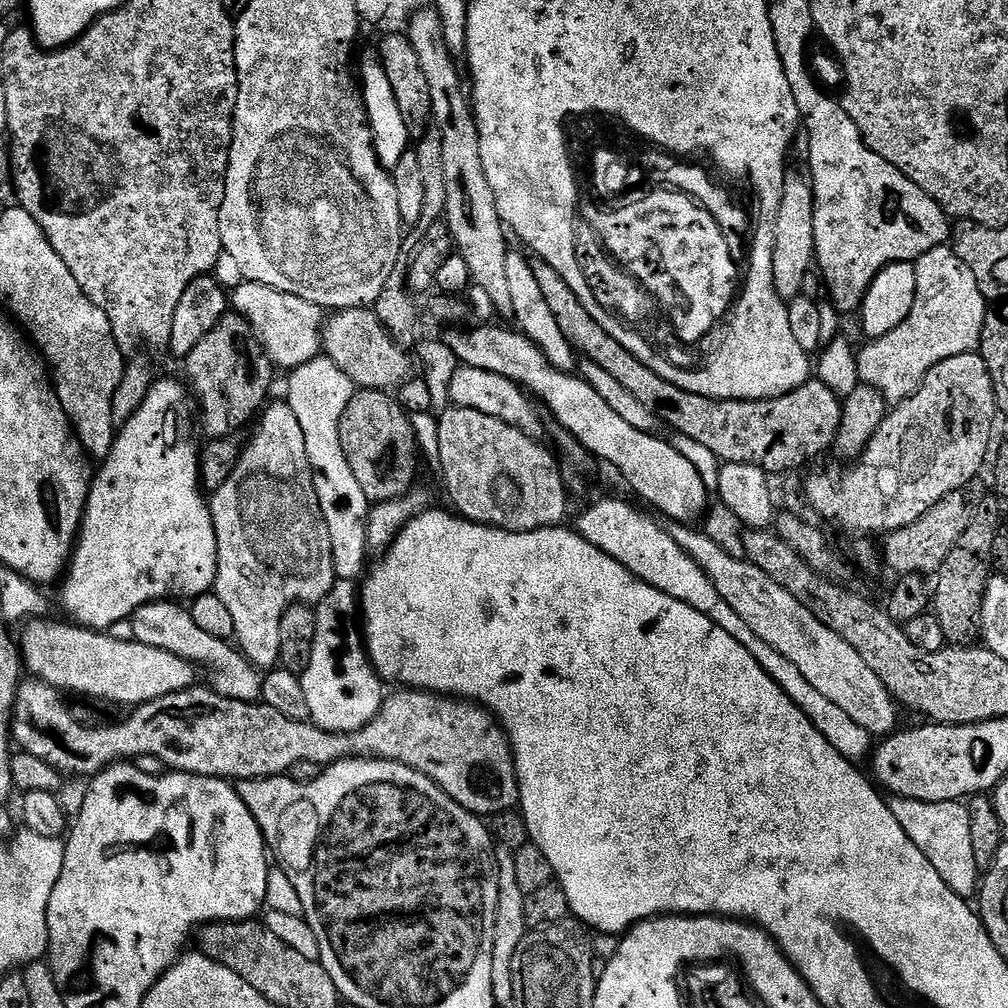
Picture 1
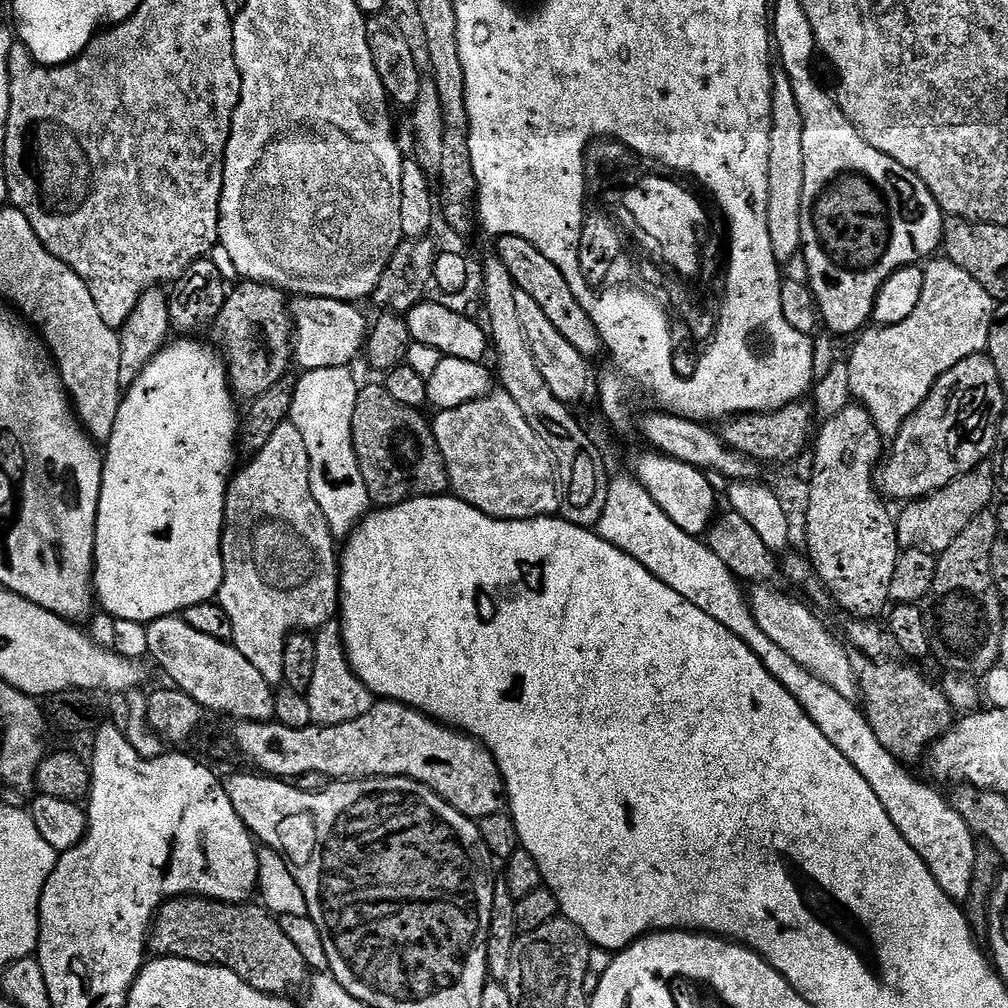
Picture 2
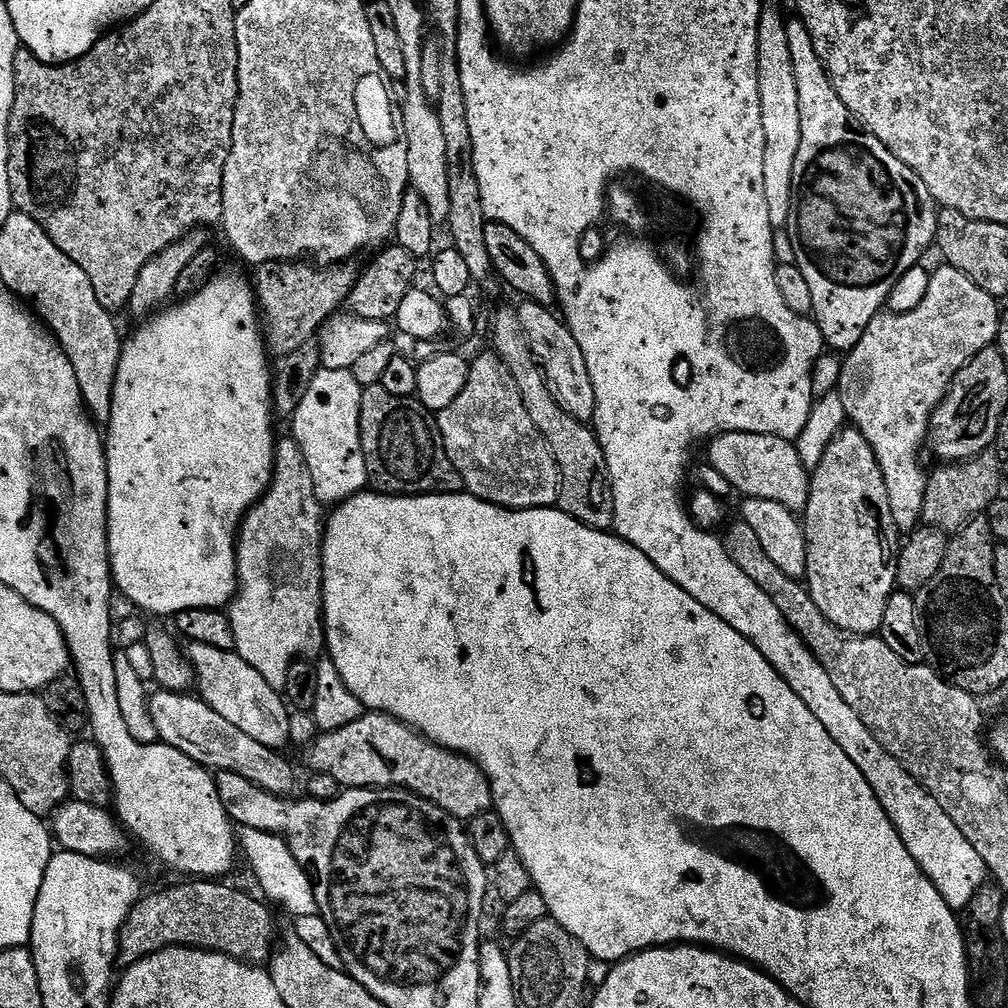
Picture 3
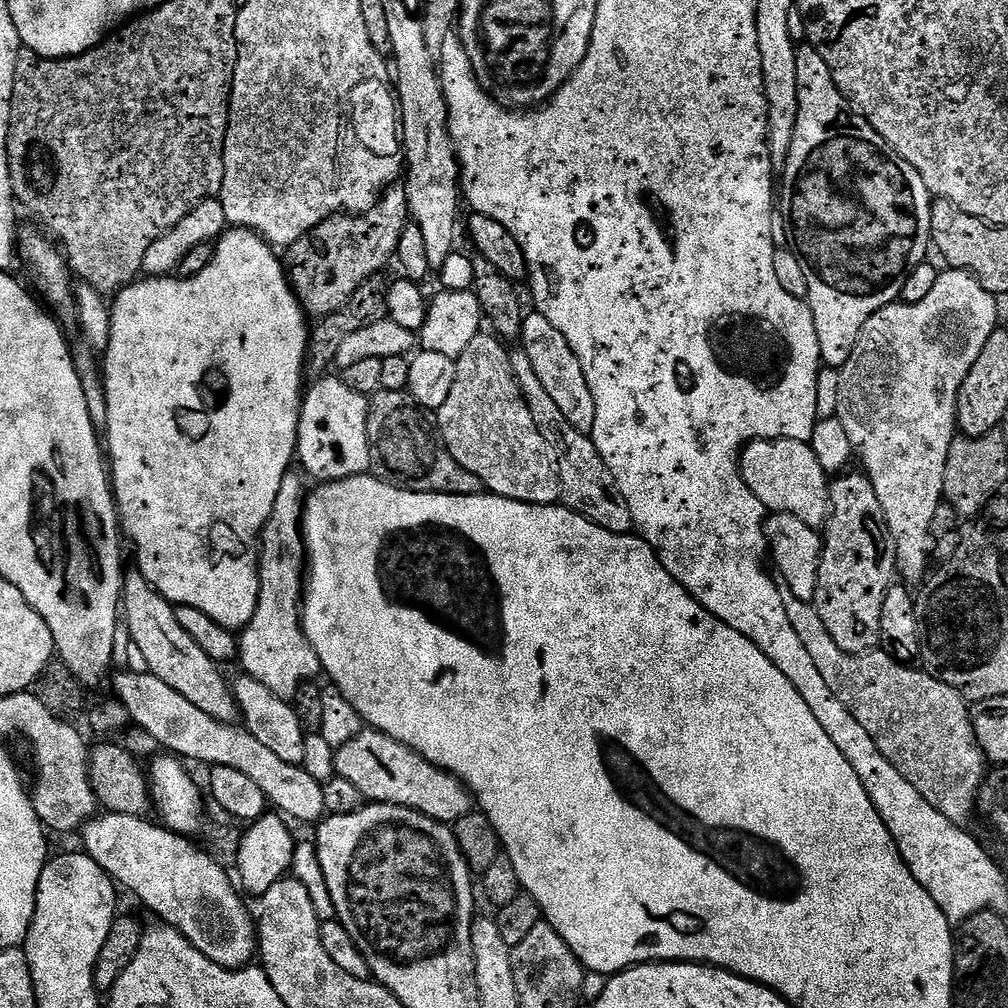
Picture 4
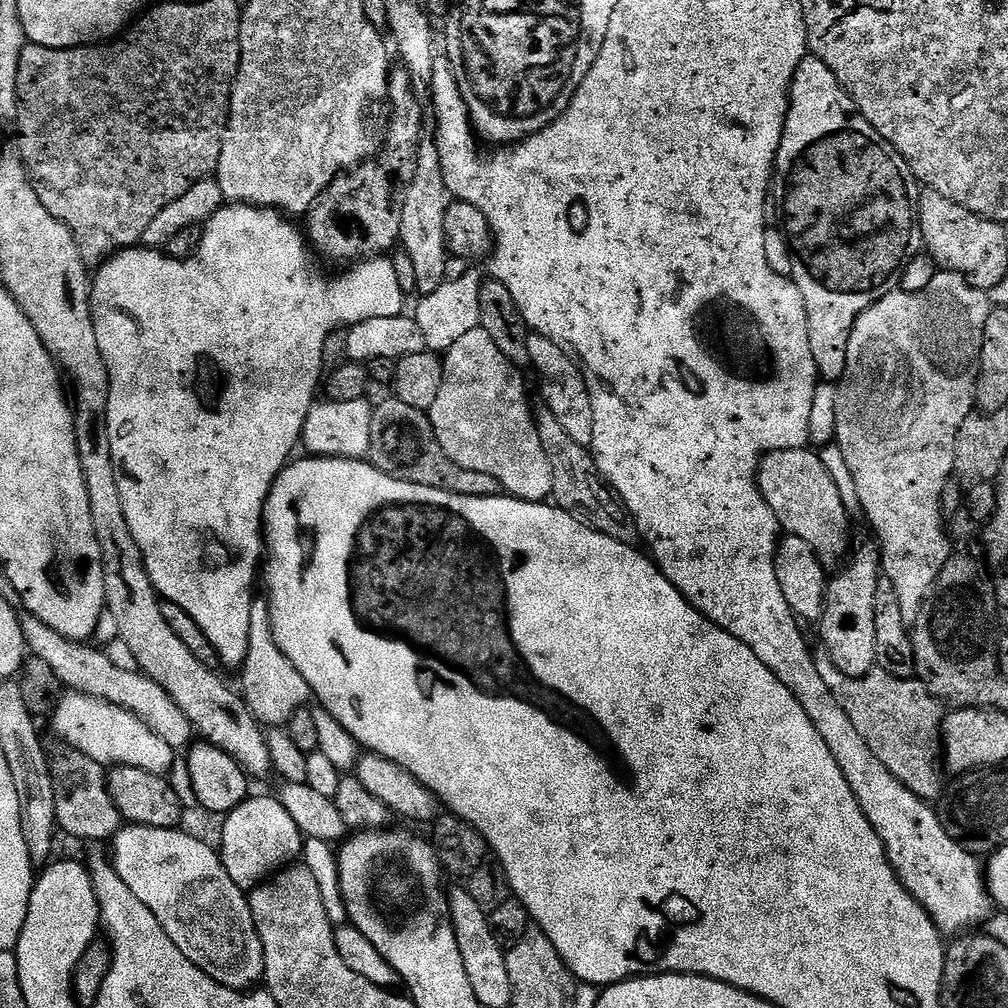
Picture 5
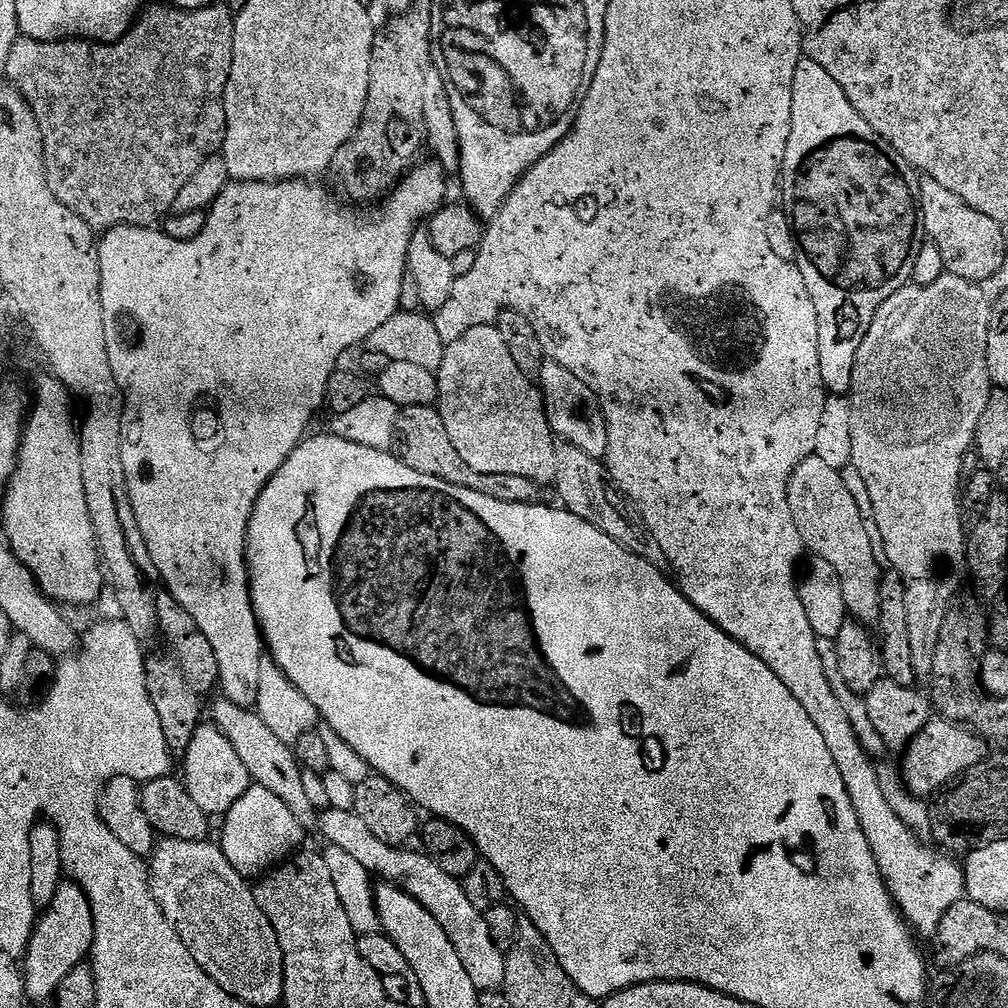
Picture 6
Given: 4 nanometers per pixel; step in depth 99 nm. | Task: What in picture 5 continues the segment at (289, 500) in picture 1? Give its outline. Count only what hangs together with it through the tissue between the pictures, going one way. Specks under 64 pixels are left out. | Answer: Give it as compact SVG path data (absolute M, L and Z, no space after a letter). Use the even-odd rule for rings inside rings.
M260 630L253 631L252 646L242 671L244 671L242 695L260 723L265 726L287 725L307 705L304 703L313 699L312 687L308 685L299 669L292 664L291 658L271 635L268 637Z

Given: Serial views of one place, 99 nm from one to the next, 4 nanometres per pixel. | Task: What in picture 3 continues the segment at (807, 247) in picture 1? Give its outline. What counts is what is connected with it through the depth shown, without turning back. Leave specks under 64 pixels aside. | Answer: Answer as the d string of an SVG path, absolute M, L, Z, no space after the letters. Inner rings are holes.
M765 6L758 22L758 98L762 98L762 135L766 138L766 155L762 161L762 179L766 190L766 207L770 226L787 229L792 223L792 190L794 162L798 162L798 146L802 146L802 110L798 107L798 81L794 78L794 58L790 54L790 38L786 38L788 20L776 8Z

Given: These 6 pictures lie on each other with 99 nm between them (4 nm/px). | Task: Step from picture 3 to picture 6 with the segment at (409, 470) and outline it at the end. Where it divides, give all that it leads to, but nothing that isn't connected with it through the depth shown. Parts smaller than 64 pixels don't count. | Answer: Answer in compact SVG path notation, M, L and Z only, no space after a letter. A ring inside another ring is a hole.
M410 406L399 409L394 448L401 462L412 470L418 470L418 474L430 474L502 502L531 504L541 499L541 485L530 478L522 478L518 474L478 474L478 470L470 470L470 466L460 460L458 450L454 450L454 442L450 442L450 434L446 434L446 426L435 407Z

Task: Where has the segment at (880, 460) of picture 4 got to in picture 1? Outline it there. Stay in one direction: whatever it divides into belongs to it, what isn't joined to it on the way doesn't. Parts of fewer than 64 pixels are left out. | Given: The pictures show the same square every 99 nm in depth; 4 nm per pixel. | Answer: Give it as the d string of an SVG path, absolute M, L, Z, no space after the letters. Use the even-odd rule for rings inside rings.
M951 247L930 250L918 257L914 263L916 293L914 306L910 306L910 314L906 314L906 322L890 330L890 334L865 343L865 348L861 347L856 357L861 384L868 384L874 390L878 390L878 394L882 394L882 398L892 406L910 398L910 394L918 390L922 378L926 378L928 371L938 366L938 362L946 362L946 358L958 358L958 354L979 349L984 315L988 313L990 307L989 301L984 299L982 290L978 290L974 274L970 274L970 266L966 266Z

